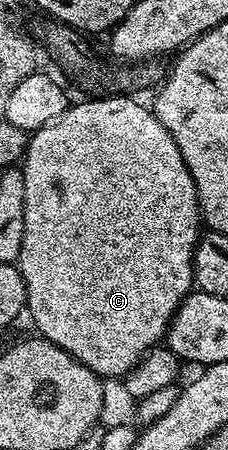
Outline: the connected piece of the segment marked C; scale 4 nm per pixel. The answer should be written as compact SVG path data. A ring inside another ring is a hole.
M103 96L100 100L83 100L80 104L72 103L56 120L51 121L50 124L46 124L44 128L39 128L36 132L30 133L27 141L27 154L21 161L21 171L25 178L25 238L21 238L21 254L17 261L17 267L21 278L25 282L25 290L27 291L26 311L29 313L29 316L31 312L31 320L35 323L36 330L39 331L36 333L42 339L61 346L61 350L65 350L73 358L77 358L85 366L89 366L89 370L96 372L100 378L108 378L107 376L126 377L127 373L131 371L131 368L139 364L139 361L166 337L167 328L171 324L172 318L175 317L175 311L181 306L181 302L192 291L193 285L195 284L195 248L199 244L201 235L199 195L195 189L193 178L181 158L181 150L177 150L177 142L173 142L169 130L165 130L165 126L161 126L161 122L148 105L146 108L145 105L138 104L137 101L130 100L127 96Z

